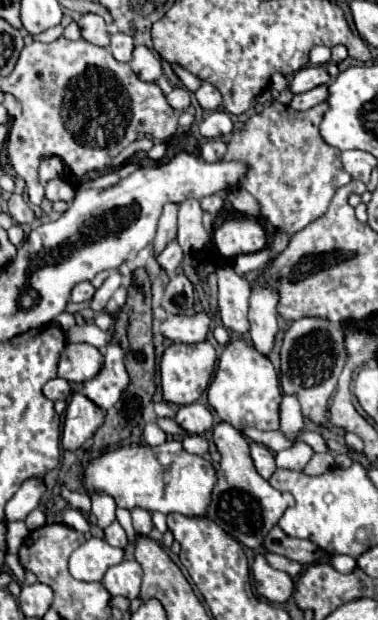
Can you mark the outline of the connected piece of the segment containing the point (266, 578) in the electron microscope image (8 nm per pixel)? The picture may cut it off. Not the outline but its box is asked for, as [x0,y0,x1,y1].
[252,555,294,603]

